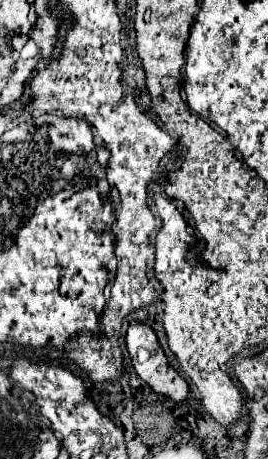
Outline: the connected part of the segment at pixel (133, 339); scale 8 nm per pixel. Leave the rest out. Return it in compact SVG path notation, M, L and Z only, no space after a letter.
M131 321L127 329L127 351L137 375L157 393L175 399L177 403L189 395L187 381L169 365L155 331L141 323Z

